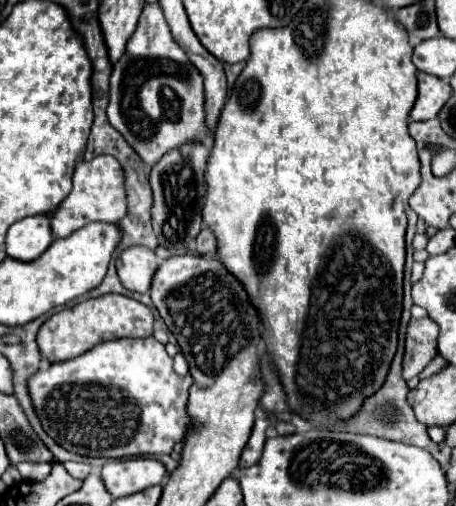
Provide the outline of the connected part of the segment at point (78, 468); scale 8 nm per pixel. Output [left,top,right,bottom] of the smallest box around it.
[64,461,90,479]

